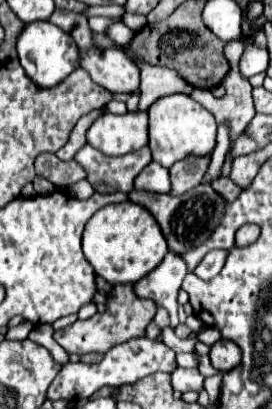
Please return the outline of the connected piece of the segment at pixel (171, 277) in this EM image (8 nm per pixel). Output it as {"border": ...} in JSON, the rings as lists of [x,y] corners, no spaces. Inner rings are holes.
{"border":[[[168,250],[168,254],[164,256],[164,262],[160,262],[160,266],[156,266],[156,270],[152,270],[152,274],[148,274],[148,278],[140,278],[140,282],[134,284],[136,294],[140,298],[150,298],[158,306],[166,308],[170,313],[170,326],[173,329],[180,323],[176,296],[178,296],[184,276],[186,276],[184,258],[180,254],[172,254],[172,250]]]}

